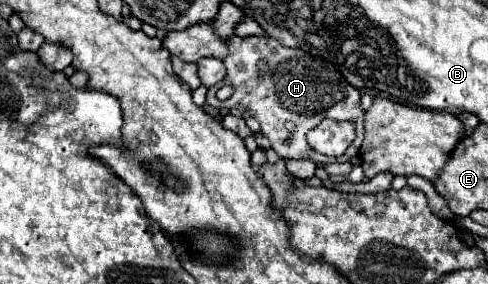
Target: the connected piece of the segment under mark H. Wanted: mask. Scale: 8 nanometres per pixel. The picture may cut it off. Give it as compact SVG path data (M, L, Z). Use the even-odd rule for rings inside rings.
M233 36L229 38L229 50L231 54L223 60L227 66L227 76L221 82L235 86L235 92L229 100L219 102L215 98L215 92L219 90L219 84L211 86L207 92L207 104L215 108L231 108L231 106L243 106L245 110L253 112L253 118L261 122L261 132L269 138L271 148L283 156L283 158L299 158L299 160L315 160L317 164L335 164L335 162L349 162L351 156L355 156L361 148L365 128L365 112L361 108L361 94L357 88L353 88L341 72L337 72L335 66L327 64L321 66L315 58L309 58L307 52L295 50L295 48L285 48L277 40L269 36L251 36L251 38L241 38ZM265 58L269 62L269 70L263 76L263 80L257 76L257 62ZM325 118L335 118L335 120L353 120L357 138L351 144L351 148L341 156L341 158L331 158L313 152L313 148L307 144L307 132L313 130L321 120ZM285 122L293 122L297 130L289 134L285 130Z

